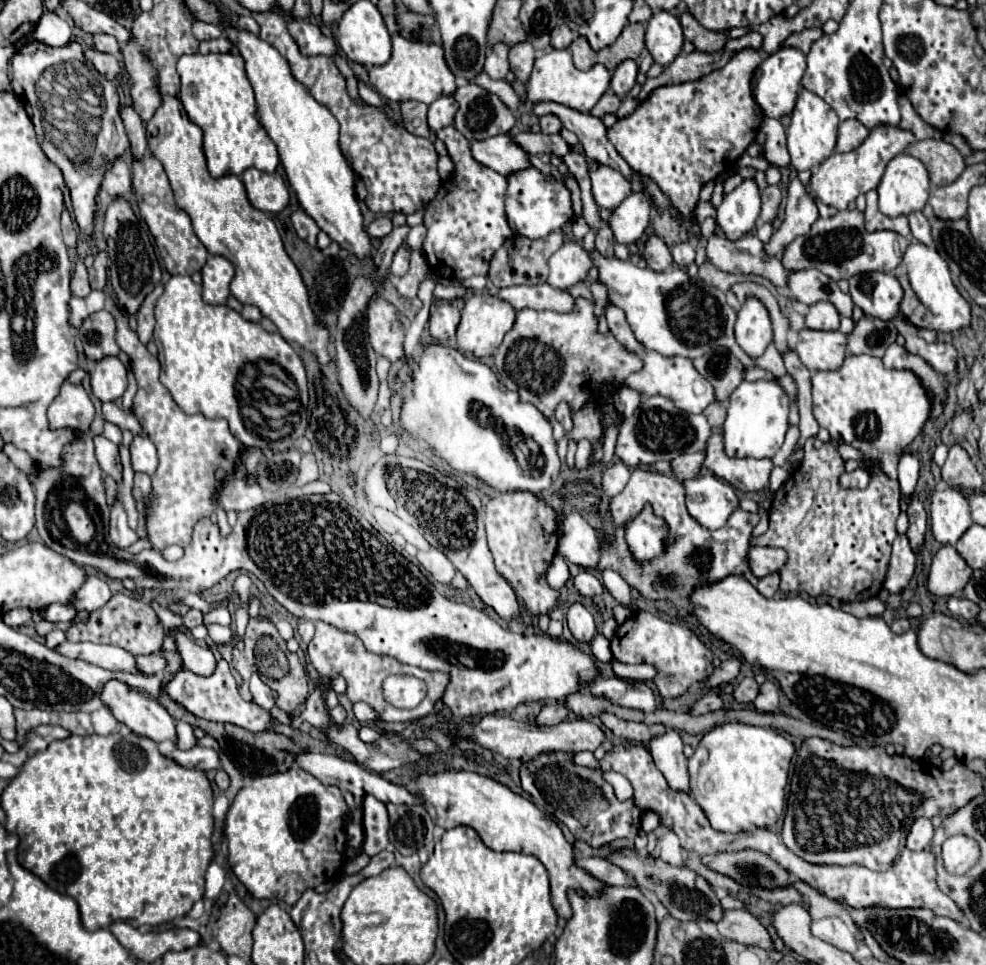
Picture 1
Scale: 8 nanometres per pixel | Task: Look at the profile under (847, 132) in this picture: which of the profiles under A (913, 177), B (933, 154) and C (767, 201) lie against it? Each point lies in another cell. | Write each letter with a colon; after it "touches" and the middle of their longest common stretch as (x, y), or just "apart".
A: apart
B: apart
C: apart

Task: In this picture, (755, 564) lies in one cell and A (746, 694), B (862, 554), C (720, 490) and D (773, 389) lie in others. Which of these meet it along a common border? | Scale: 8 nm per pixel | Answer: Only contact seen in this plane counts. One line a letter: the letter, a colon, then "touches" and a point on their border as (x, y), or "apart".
A: apart
B: touches (774, 547)
C: apart
D: apart

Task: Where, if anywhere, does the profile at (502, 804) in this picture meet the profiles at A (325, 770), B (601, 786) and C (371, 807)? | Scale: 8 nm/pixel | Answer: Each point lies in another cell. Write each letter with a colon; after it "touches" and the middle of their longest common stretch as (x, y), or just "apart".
A: touches (419, 797)
B: touches (547, 814)
C: apart

